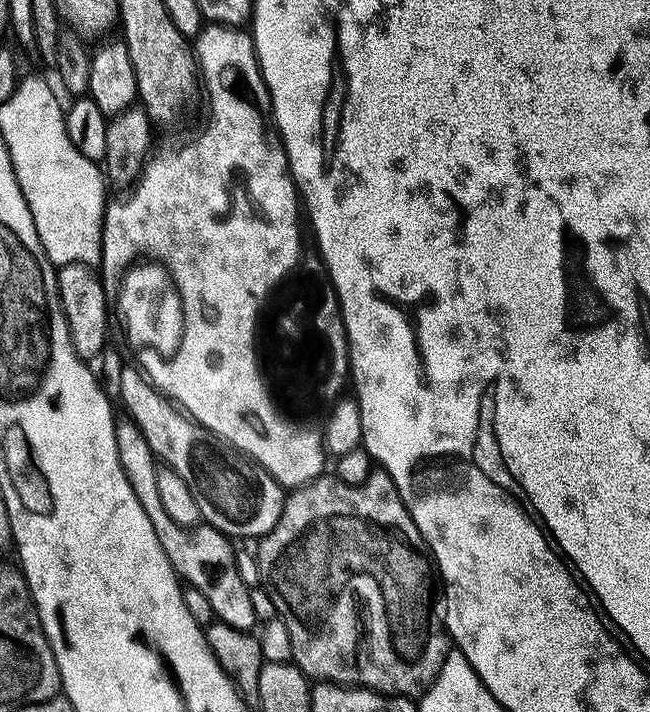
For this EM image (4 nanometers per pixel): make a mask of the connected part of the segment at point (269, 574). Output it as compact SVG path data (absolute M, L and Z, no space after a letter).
M375 470L368 476L365 484L347 484L336 476L325 474L319 476L303 488L297 488L285 499L282 518L278 518L278 526L270 530L259 541L260 547L260 580L276 607L275 615L290 630L290 642L294 642L292 659L297 668L301 668L309 681L321 684L341 684L344 688L365 688L381 694L423 694L432 688L434 664L445 659L444 640L446 644L446 593L440 579L440 569L428 548L426 538L422 538L422 530L414 522L398 486L394 486L394 478L383 470Z

